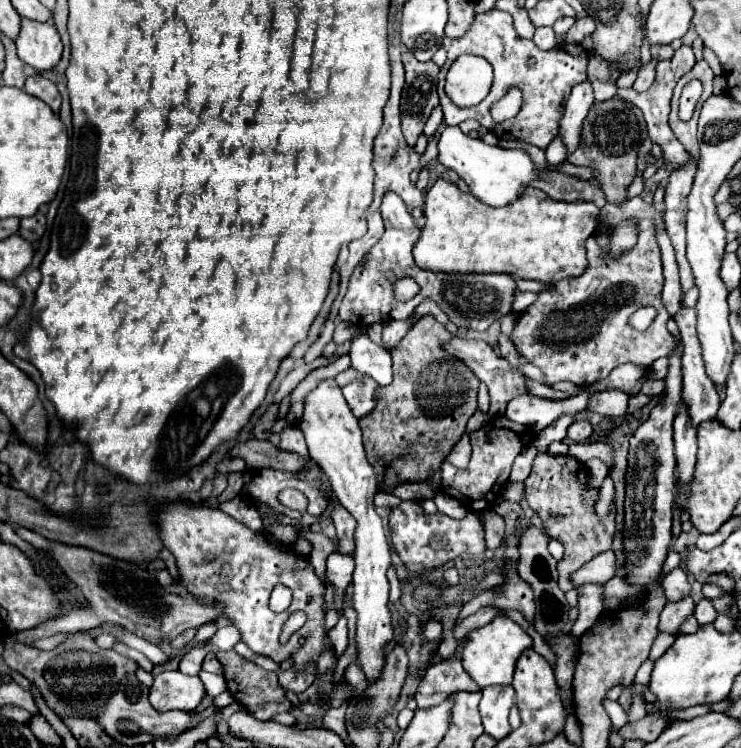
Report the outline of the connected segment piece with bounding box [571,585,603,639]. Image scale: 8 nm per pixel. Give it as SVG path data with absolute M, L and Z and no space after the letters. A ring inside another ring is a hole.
M583 585L579 593L579 617L571 627L571 635L575 639L579 639L579 635L583 635L585 629L589 629L589 625L593 625L593 621L603 613L601 595L603 595L601 585Z

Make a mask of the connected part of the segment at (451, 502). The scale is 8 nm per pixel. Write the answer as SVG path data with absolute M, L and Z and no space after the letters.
M439 492L434 497L434 502L438 512L448 515L451 518L461 519L467 515L465 507L463 507L459 501L453 499L453 497L449 497L449 495L444 492Z

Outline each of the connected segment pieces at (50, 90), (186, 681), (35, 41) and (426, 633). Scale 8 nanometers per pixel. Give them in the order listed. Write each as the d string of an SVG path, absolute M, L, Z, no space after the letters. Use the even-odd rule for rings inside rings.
M33 75L25 81L25 91L41 101L45 101L55 113L59 113L61 107L61 95L55 87L55 83L51 83L49 79L45 79L43 75Z
M163 671L155 677L149 701L157 711L187 709L195 711L205 697L205 687L199 677L183 675L181 671Z
M25 17L21 19L21 31L15 39L15 45L19 59L39 71L47 71L57 65L63 51L55 25Z
M429 619L429 623L427 623L425 629L423 629L423 637L433 643L433 641L439 641L439 639L441 639L441 631L443 631L441 623L435 621L435 619Z

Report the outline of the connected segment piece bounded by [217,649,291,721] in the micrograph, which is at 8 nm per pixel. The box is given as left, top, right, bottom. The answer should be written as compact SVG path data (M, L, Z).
M233 649L231 651L219 651L217 659L221 661L221 665L225 669L225 679L227 679L227 687L231 691L231 695L235 697L237 703L249 707L255 713L257 719L269 721L273 715L289 711L291 703L287 701L283 687L277 683L277 675L275 673L269 673L269 671L257 667L255 663L239 657Z

